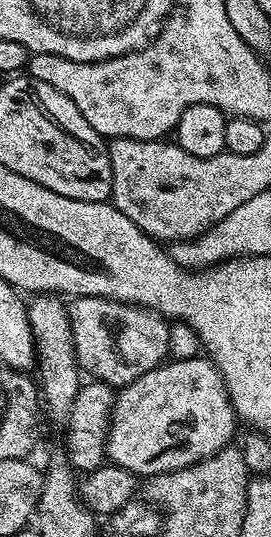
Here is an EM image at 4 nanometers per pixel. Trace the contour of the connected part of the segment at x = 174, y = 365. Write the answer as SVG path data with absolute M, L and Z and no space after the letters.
M173 359L151 369L151 373L143 373L143 377L135 377L135 381L116 392L105 453L112 466L127 469L132 475L170 475L172 471L195 465L200 459L230 446L234 442L233 430L236 427L239 427L239 420L233 412L229 391L212 359Z

